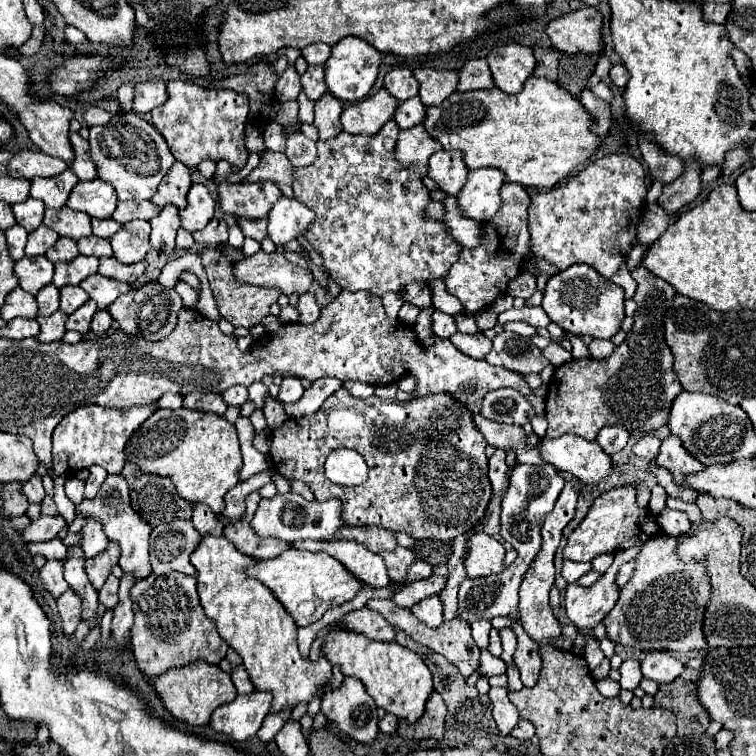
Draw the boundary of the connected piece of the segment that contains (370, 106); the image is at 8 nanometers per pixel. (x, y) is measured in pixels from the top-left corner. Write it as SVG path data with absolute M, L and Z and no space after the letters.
M380 89L376 95L348 105L340 115L340 123L346 133L374 135L386 121L394 117L396 107L396 99L386 89Z

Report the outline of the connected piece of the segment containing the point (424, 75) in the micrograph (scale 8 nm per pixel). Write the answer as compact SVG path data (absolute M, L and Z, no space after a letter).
M414 69L416 81L420 83L420 99L424 107L440 105L448 95L456 91L458 73L456 71L436 71L436 69Z

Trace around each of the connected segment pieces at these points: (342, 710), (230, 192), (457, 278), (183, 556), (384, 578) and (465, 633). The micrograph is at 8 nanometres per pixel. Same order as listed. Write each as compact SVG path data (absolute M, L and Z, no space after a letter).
M344 677L340 689L330 689L322 697L322 713L360 743L370 743L378 735L376 703L356 677Z
M220 161L220 177L214 174L214 181L218 186L220 195L220 207L224 213L230 213L234 217L248 217L258 219L266 217L272 203L280 197L280 191L270 181L258 181L252 185L232 185L226 183L229 175L230 164L227 161Z
M506 183L502 189L502 207L500 211L488 219L484 225L484 241L478 249L462 249L460 261L452 265L448 277L444 279L448 291L456 295L468 313L478 313L484 307L490 307L498 295L502 295L508 283L522 271L522 263L526 255L532 255L528 249L530 233L528 233L528 193L518 183Z
M176 519L168 525L156 525L150 533L152 573L164 575L168 571L182 571L186 575L196 575L196 569L190 563L190 553L198 543L200 533L194 529L190 519Z
M298 541L292 543L292 547L296 549L314 549L314 551L326 551L332 557L336 557L340 563L346 565L346 569L350 573L354 573L360 581L364 581L366 585L372 587L384 587L390 583L384 559L370 551L364 543L358 541Z
M368 599L366 607L372 609L372 611L378 611L380 615L384 615L394 627L406 631L416 643L420 643L420 645L424 645L424 647L428 647L428 649L432 649L432 651L444 655L450 663L454 663L454 665L460 669L460 673L462 673L464 677L470 677L470 675L474 673L474 669L478 669L478 663L480 663L480 661L478 661L478 659L480 659L480 649L478 649L478 645L476 645L474 639L472 639L470 623L464 621L460 615L456 615L452 621L446 621L444 625L432 629L432 627L420 623L420 621L414 617L414 613L412 613L410 609L398 607L392 599Z

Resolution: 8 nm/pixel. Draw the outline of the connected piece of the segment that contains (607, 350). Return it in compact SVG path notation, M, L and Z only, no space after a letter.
M592 339L588 349L590 349L592 359L606 359L614 351L614 345L608 339Z

